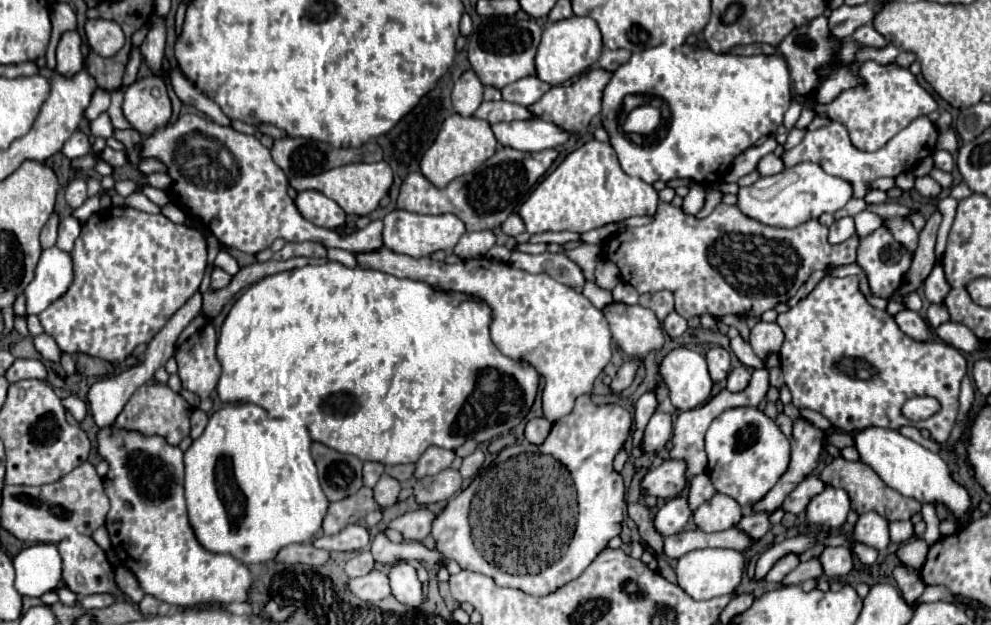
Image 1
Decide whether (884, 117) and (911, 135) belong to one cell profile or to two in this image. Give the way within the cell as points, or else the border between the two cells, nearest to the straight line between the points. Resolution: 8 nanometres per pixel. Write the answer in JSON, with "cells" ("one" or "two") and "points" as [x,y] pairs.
{"cells":"two","points":[[863,151],[878,151],[887,144],[889,139],[892,139],[899,131],[905,129],[913,119],[927,116]]}

